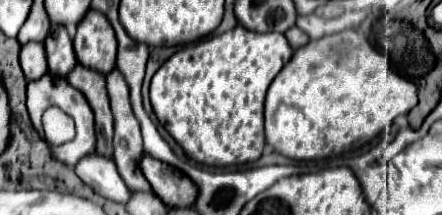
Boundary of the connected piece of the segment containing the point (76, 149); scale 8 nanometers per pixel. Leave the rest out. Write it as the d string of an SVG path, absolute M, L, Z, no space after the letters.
M50 71L46 73L46 77L40 77L38 81L30 81L28 83L28 113L30 119L34 123L34 127L40 131L40 115L48 109L48 107L60 107L62 111L66 111L74 123L76 123L76 137L64 145L58 145L52 149L54 157L60 159L66 165L76 165L84 155L92 153L96 149L96 137L94 137L94 113L86 101L86 97L82 97L82 93L78 93L78 89L74 89L68 81L54 81L54 77L50 77Z

